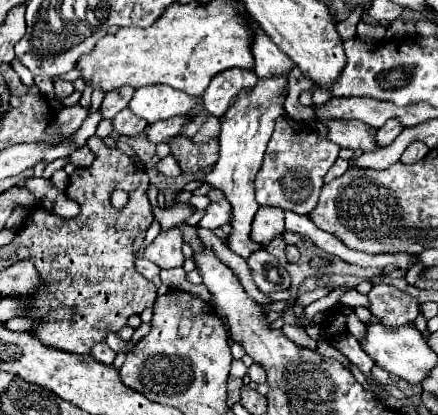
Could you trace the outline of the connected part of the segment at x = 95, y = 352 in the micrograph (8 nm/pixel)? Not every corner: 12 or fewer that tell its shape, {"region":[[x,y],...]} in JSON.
{"region":[[105,342],[93,346],[91,356],[101,364],[111,364],[115,352]]}

